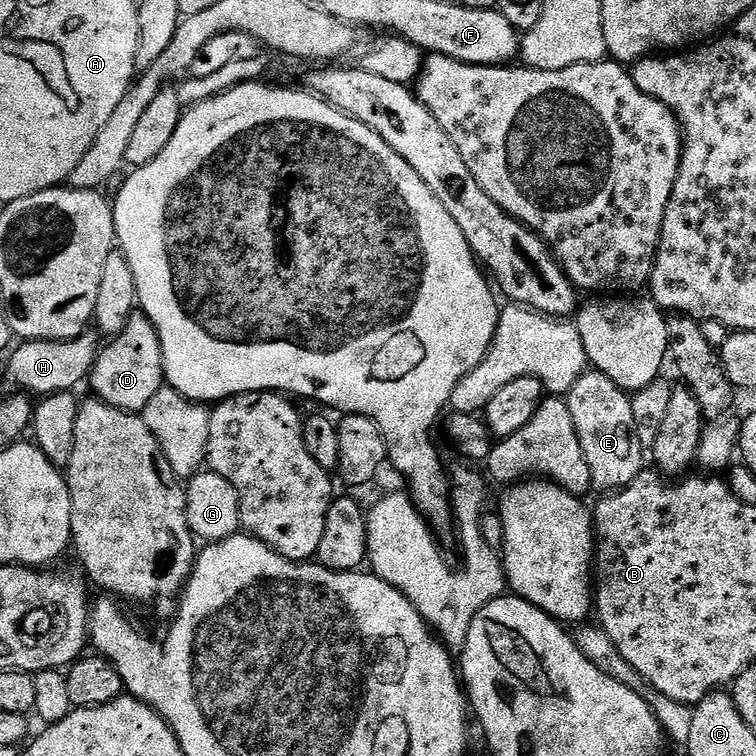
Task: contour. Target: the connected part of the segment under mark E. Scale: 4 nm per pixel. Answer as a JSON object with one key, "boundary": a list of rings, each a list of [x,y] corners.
{"boundary":[[[585,370],[581,376],[576,379],[574,386],[566,394],[566,403],[570,410],[570,418],[574,418],[574,430],[578,430],[578,442],[582,442],[582,454],[586,458],[586,466],[590,466],[590,482],[593,489],[597,493],[607,494],[613,490],[619,490],[630,486],[630,482],[634,482],[634,478],[639,472],[645,471],[646,464],[644,464],[644,456],[646,460],[646,449],[642,446],[640,441],[640,433],[636,427],[636,419],[634,418],[634,410],[632,409],[632,396],[624,392],[614,382],[610,382],[610,378],[606,378],[606,374],[595,370]]]}

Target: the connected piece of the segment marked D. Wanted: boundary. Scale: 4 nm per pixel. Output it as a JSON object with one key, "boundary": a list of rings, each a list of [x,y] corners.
{"boundary":[[[143,311],[133,312],[124,329],[111,337],[96,353],[90,377],[91,384],[91,395],[95,399],[123,412],[137,414],[143,413],[146,402],[150,402],[150,398],[154,398],[154,394],[158,394],[158,390],[165,387],[160,335]]]}

